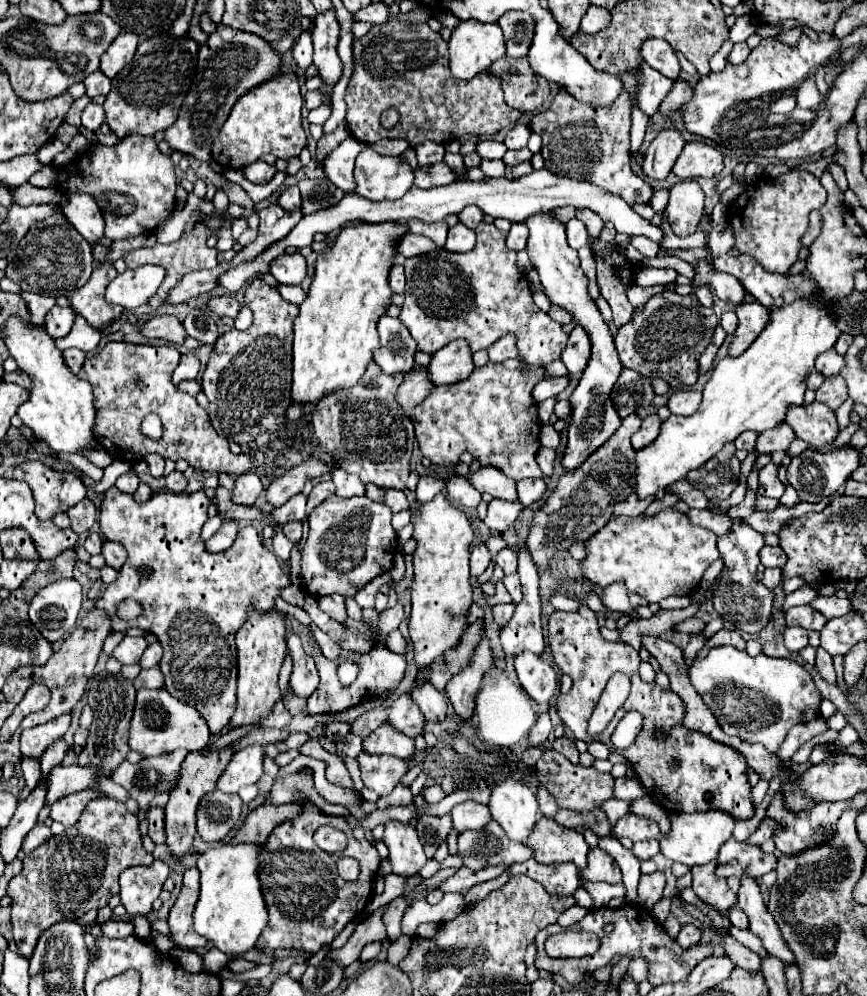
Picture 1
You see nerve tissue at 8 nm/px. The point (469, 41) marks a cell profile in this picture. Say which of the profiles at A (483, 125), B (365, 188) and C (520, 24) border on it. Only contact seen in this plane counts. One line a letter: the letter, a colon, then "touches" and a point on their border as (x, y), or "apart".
A: touches (450, 70)
B: apart
C: touches (503, 37)

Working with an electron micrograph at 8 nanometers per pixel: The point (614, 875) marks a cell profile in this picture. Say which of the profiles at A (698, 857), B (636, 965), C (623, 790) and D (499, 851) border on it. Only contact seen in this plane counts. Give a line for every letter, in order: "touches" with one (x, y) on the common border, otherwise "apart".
A: apart
B: apart
C: apart
D: apart

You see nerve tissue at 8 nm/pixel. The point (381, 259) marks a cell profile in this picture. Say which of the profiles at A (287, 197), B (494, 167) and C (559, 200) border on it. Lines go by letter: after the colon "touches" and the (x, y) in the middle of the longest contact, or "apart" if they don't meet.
A: apart
B: apart
C: touches (371, 223)

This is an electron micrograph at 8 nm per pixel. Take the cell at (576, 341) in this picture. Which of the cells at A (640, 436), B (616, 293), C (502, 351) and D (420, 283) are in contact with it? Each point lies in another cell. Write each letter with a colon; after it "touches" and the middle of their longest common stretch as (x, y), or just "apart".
A: apart
B: apart
C: apart
D: touches (565, 347)

